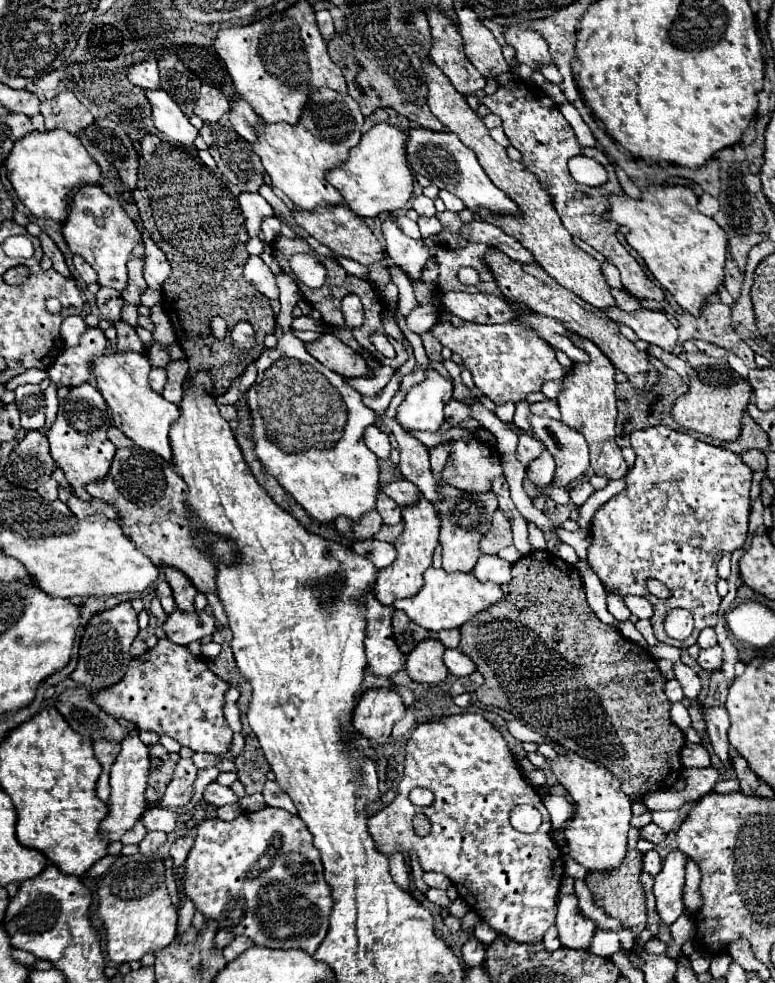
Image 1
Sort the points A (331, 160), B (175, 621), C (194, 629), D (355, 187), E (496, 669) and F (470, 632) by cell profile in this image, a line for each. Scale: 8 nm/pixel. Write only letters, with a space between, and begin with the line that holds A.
A
B C
D
E F

